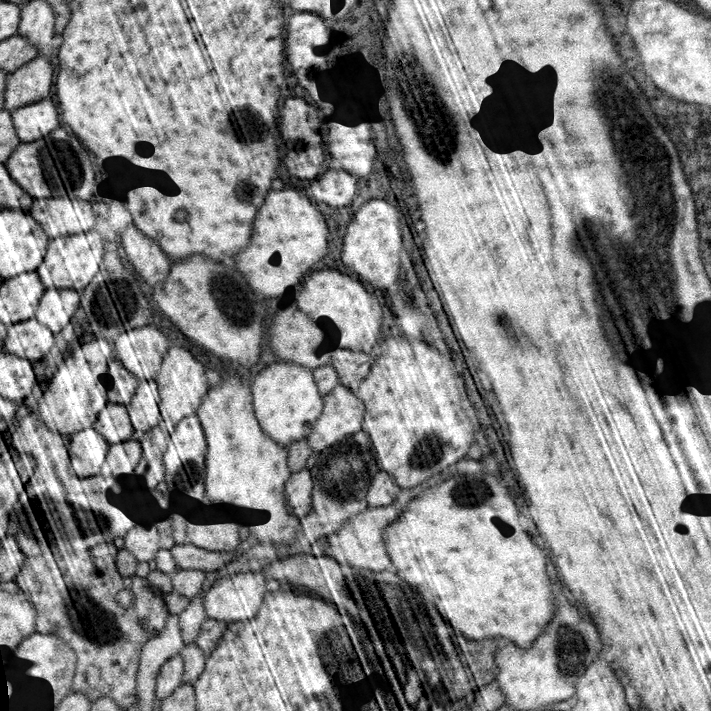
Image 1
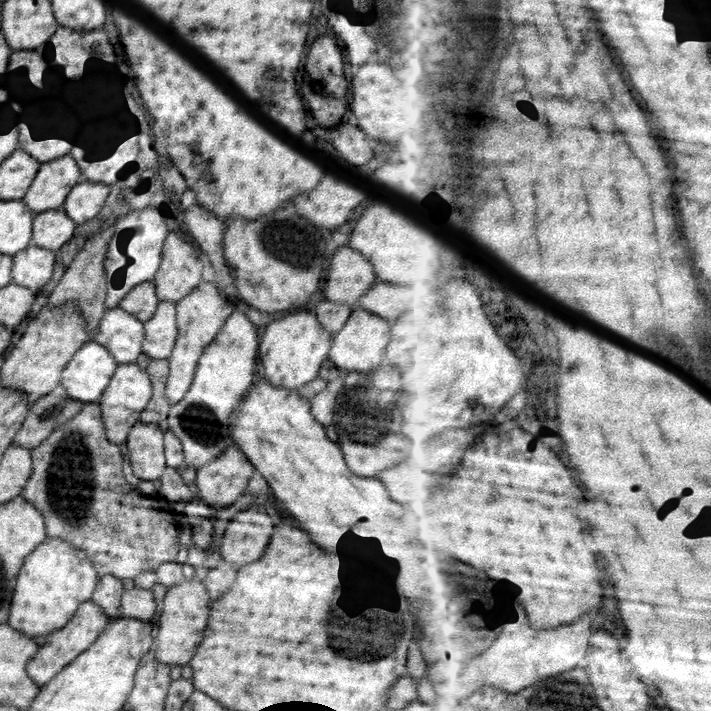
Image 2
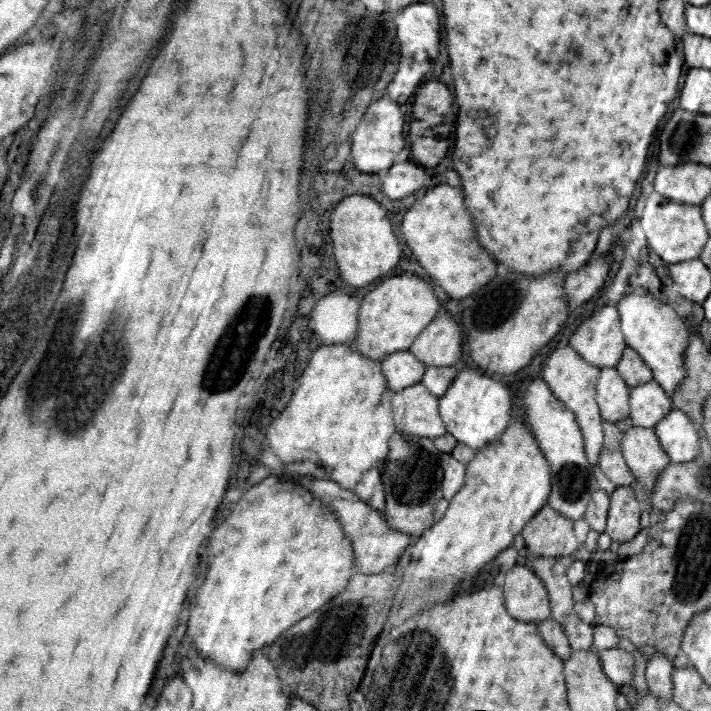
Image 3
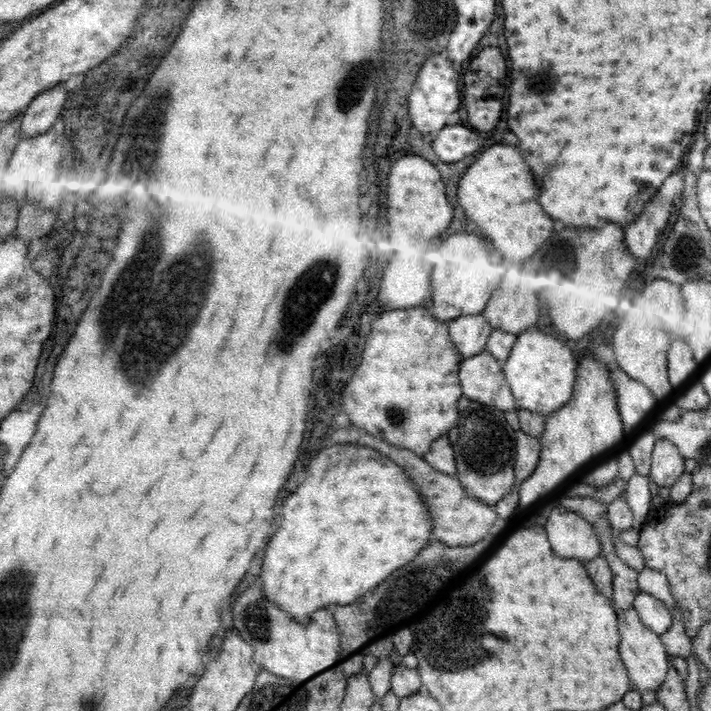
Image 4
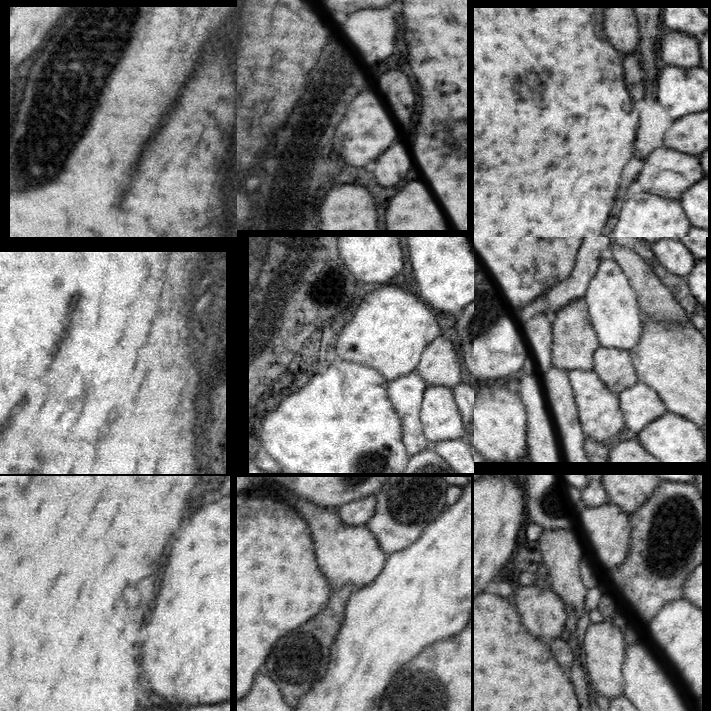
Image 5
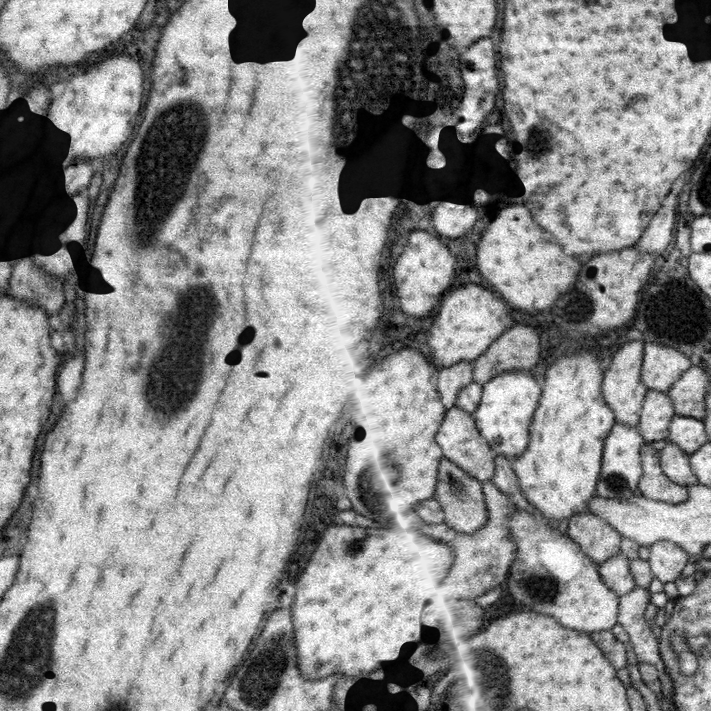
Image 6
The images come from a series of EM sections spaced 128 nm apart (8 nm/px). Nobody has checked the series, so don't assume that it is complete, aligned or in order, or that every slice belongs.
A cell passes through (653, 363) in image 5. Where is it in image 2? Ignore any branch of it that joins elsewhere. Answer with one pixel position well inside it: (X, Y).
(33, 366)

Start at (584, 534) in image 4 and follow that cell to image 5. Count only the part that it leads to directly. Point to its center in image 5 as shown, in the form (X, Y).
(543, 611)

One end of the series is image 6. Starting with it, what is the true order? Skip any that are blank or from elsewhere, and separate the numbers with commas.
6, 1, 4, 3, 2, 5

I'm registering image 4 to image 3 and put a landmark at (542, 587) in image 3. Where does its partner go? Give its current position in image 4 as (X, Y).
(587, 532)

